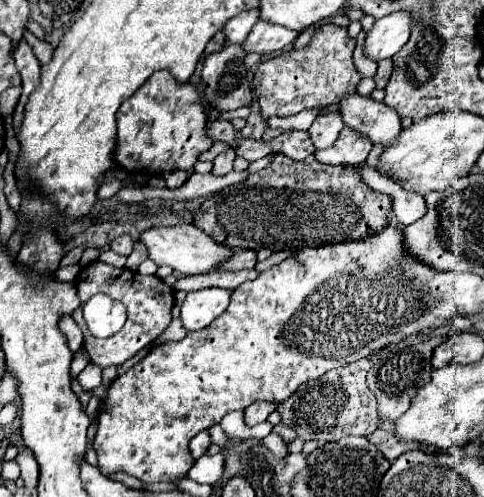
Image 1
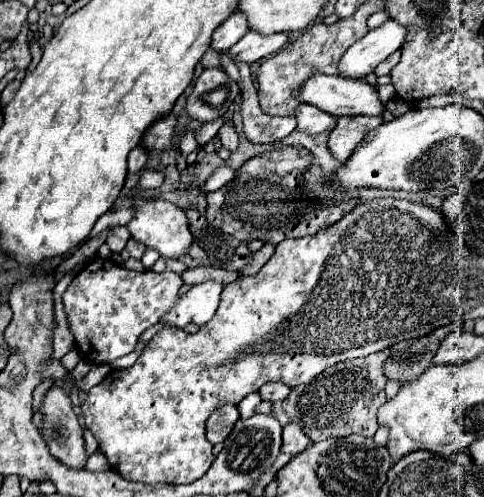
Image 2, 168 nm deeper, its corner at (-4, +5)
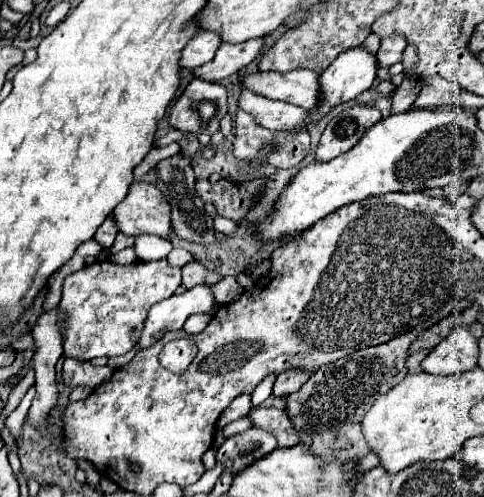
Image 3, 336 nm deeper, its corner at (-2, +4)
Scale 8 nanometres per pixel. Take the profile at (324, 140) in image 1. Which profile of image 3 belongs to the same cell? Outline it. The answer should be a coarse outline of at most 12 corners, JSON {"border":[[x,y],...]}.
{"border":[[242,90],[240,110],[268,130],[302,126],[306,110]]}

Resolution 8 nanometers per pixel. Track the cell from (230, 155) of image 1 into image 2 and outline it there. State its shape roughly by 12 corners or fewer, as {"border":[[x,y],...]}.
{"border":[[224,125],[218,131],[220,143],[228,151],[238,149],[234,127]]}

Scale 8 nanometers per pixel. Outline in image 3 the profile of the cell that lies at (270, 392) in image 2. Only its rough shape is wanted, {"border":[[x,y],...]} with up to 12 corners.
{"border":[[296,368],[284,370],[274,384],[274,396],[300,390],[312,374]]}

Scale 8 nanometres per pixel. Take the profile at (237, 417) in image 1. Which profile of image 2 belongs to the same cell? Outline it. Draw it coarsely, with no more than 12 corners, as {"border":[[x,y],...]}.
{"border":[[258,393],[246,395],[238,403],[242,419],[252,417],[262,399]]}

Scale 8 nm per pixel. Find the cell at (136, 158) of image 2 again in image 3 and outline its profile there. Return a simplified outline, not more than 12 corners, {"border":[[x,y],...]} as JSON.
{"border":[[176,143],[152,148],[134,168],[134,178],[142,178],[152,166],[180,151]]}

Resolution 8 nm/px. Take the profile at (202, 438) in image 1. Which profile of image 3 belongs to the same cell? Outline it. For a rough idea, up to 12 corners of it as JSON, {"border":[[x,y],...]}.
{"border":[[240,394],[220,416],[216,448],[222,446],[222,428],[244,418],[252,408],[252,396]]}

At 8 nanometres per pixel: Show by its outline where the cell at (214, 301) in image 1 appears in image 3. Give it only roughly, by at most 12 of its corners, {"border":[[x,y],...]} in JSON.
{"border":[[206,284],[154,304],[138,348],[160,332],[180,330],[188,316],[208,314],[214,294]]}

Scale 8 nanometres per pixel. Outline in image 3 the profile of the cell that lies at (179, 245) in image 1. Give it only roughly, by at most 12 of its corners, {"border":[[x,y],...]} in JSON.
{"border":[[134,182],[114,208],[126,236],[170,238],[170,204],[148,182]]}

